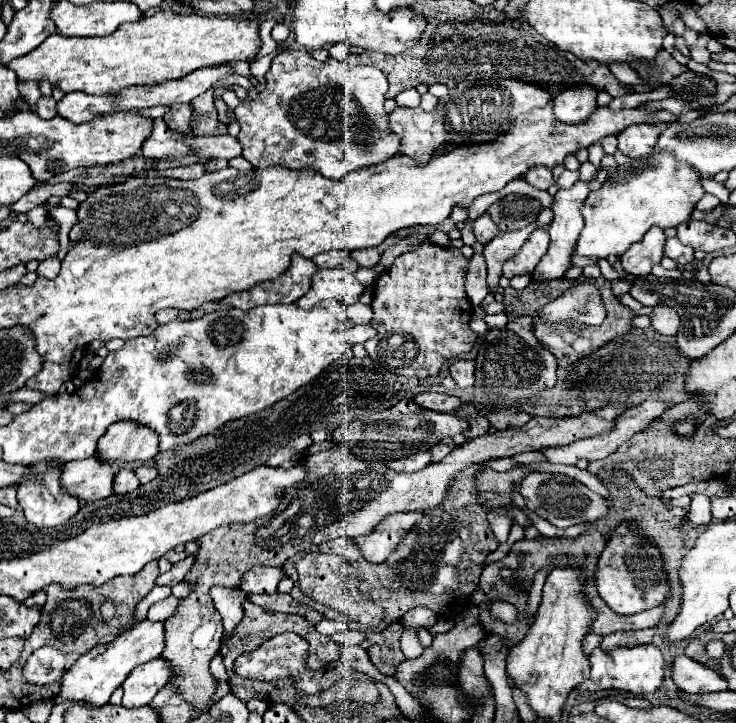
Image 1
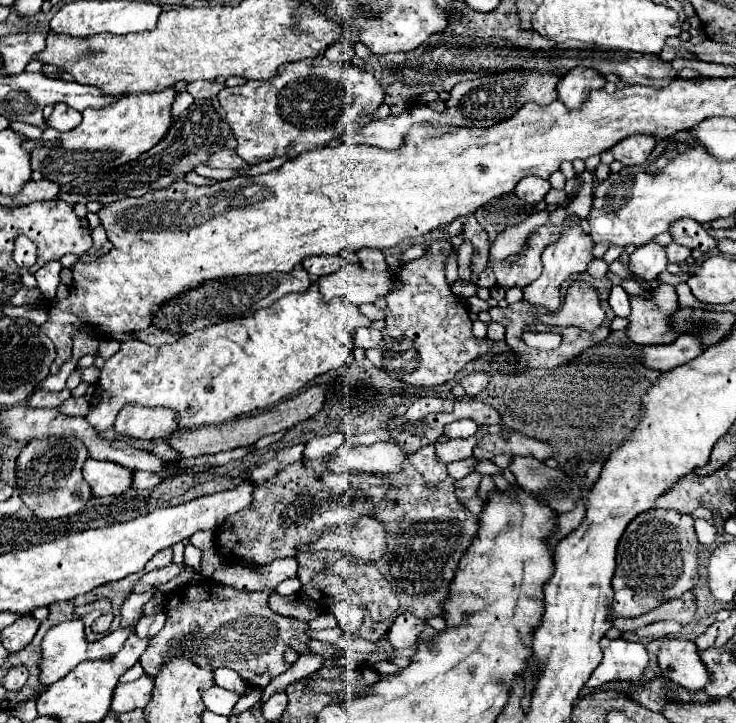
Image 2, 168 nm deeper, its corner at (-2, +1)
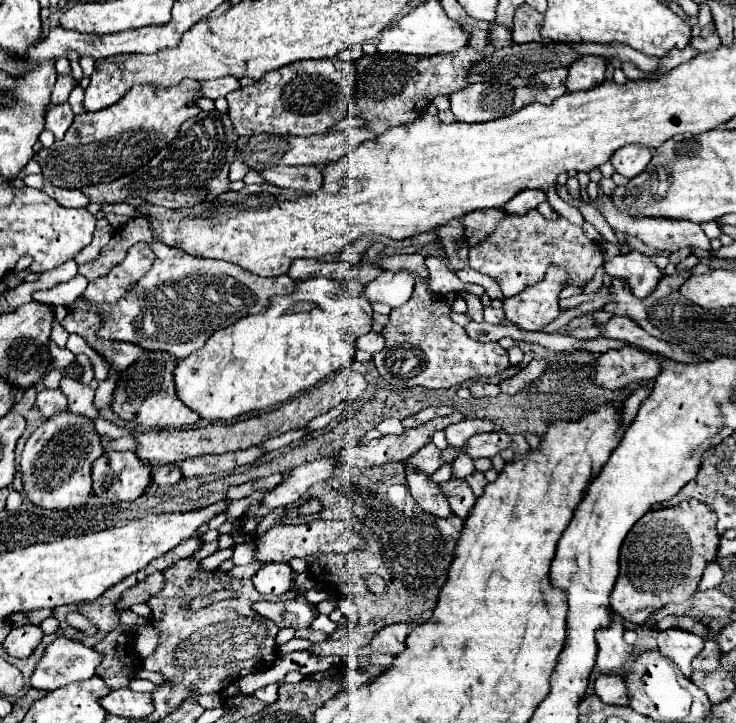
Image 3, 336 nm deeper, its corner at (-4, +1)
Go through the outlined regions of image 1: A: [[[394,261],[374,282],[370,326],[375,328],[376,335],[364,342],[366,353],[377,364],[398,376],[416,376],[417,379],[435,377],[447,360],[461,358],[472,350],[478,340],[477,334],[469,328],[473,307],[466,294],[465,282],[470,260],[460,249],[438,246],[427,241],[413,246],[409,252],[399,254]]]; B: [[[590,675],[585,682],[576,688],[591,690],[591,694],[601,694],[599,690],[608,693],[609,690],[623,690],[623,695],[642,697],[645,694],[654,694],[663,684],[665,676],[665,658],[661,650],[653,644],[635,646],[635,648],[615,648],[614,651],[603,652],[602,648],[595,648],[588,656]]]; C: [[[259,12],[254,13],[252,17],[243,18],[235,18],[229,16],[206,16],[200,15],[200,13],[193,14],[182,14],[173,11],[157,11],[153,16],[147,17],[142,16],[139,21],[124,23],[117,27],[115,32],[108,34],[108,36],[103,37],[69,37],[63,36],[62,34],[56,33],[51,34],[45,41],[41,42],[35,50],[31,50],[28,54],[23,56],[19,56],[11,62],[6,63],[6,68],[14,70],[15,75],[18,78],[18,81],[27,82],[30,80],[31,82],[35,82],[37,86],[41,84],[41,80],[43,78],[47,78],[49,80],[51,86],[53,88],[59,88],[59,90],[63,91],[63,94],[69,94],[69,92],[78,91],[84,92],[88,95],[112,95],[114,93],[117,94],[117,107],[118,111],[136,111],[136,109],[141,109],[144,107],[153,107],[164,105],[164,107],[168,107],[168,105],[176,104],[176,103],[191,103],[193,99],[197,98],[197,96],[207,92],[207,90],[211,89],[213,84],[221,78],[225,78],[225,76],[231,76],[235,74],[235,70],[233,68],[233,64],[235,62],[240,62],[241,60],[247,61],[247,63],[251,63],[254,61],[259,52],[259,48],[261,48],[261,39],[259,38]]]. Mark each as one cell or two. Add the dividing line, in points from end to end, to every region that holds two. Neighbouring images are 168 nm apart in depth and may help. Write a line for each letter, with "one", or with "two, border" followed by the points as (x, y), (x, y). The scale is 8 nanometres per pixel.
A: one
B: one
C: two, border (233, 63), (198, 67), (181, 77), (159, 83), (136, 84), (116, 93)

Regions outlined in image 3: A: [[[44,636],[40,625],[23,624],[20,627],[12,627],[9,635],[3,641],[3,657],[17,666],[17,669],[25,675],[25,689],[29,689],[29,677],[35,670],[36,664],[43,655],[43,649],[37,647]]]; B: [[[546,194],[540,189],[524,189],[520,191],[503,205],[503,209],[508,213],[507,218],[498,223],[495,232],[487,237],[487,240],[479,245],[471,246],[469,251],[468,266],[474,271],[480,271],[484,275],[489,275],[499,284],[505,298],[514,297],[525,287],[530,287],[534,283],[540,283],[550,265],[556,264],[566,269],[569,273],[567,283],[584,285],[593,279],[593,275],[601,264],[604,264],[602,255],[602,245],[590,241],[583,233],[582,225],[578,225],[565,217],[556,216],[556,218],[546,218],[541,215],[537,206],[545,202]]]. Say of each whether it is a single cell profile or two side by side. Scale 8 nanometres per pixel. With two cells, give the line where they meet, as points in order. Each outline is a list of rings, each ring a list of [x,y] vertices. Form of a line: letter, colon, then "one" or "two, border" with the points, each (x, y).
A: two, border (36, 646), (24, 658), (19, 658), (5, 652)
B: two, border (535, 209), (531, 208), (522, 214), (508, 214)

